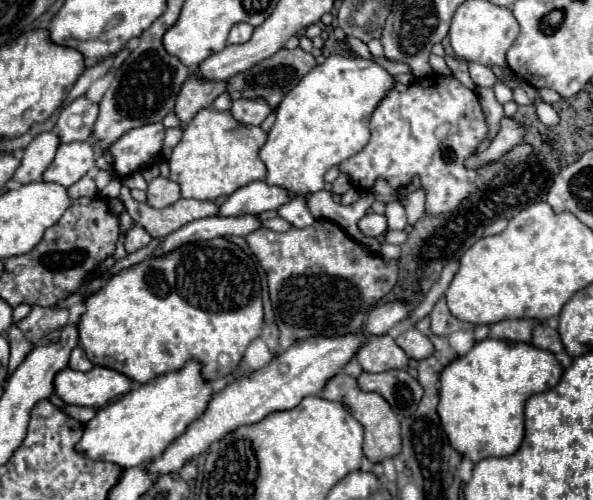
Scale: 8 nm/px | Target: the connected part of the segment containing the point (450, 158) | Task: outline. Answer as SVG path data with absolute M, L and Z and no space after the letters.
M432 74L414 80L406 92L392 88L372 112L370 134L364 150L338 166L340 172L348 174L358 190L370 190L376 178L386 178L392 188L420 178L426 190L426 212L434 216L452 212L468 194L486 186L492 172L504 164L490 162L480 172L464 168L464 160L488 134L488 126L474 90L464 88L454 76Z

